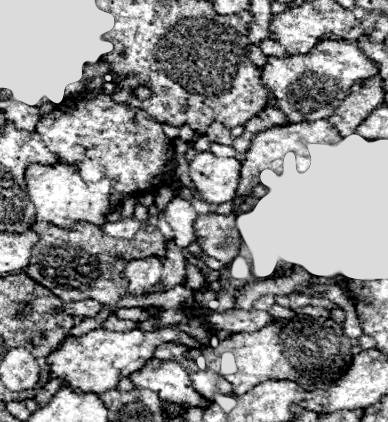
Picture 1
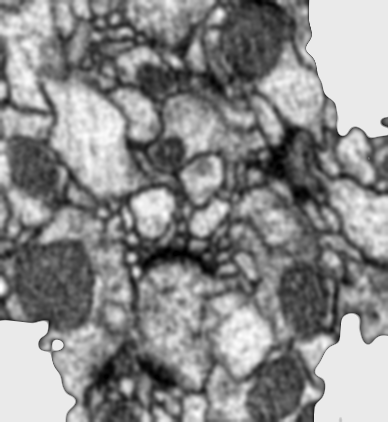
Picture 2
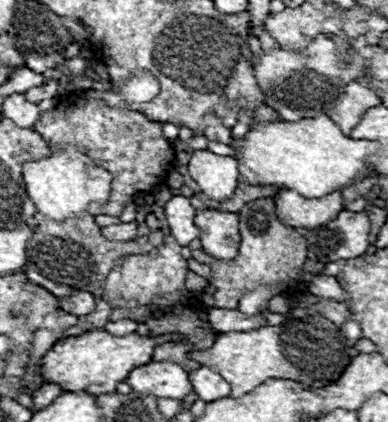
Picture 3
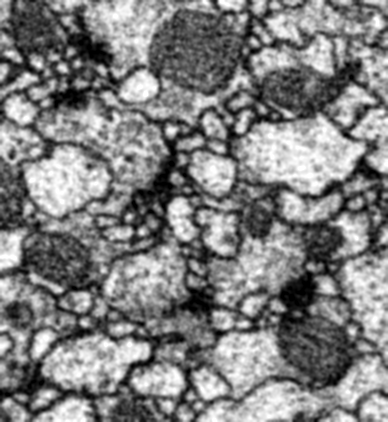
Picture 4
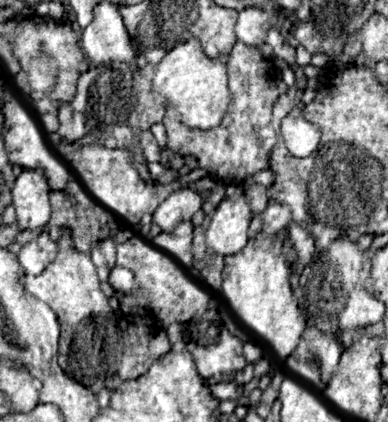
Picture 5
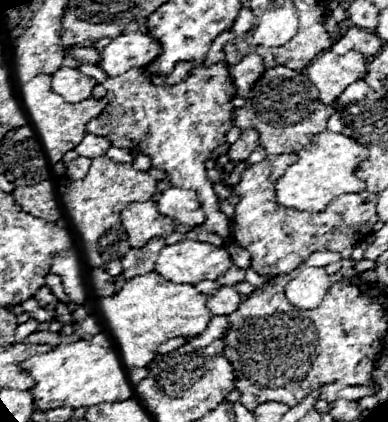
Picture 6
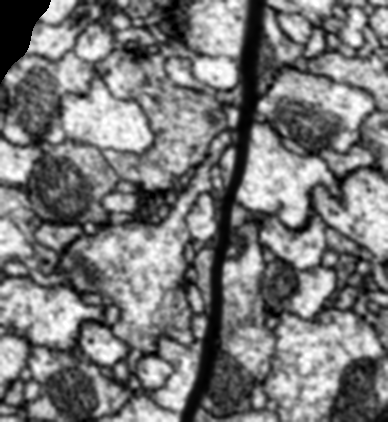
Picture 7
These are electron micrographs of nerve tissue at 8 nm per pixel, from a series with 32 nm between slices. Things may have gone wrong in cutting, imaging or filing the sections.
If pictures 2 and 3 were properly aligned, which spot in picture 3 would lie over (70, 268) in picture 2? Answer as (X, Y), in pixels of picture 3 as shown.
(206, 75)

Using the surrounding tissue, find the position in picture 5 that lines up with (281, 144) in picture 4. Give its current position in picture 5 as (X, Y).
(265, 295)

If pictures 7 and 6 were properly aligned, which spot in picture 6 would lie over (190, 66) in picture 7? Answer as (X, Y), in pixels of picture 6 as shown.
(324, 274)

